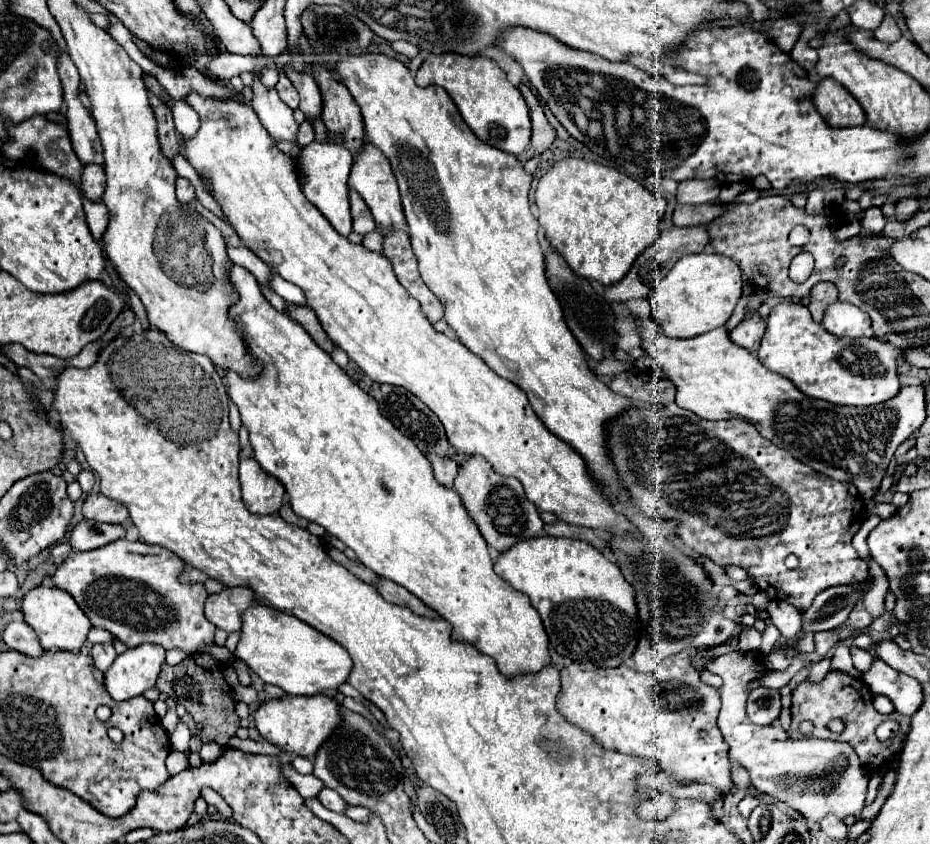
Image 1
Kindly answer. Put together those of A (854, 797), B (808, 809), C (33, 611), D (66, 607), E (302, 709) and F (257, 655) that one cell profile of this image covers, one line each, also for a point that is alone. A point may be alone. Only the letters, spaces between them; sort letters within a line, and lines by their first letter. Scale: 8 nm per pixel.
A B
C D
E
F

